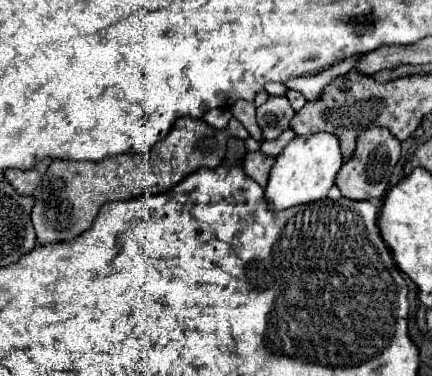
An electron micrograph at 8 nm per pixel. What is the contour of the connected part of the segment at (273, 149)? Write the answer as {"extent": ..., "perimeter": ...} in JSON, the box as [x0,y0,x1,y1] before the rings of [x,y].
{"extent":[261,131,295,157],"perimeter":[[[283,131],[277,139],[273,139],[273,141],[263,141],[263,143],[261,143],[261,149],[263,149],[263,153],[267,153],[267,155],[271,155],[271,157],[277,157],[293,137],[295,137],[295,133]]]}

